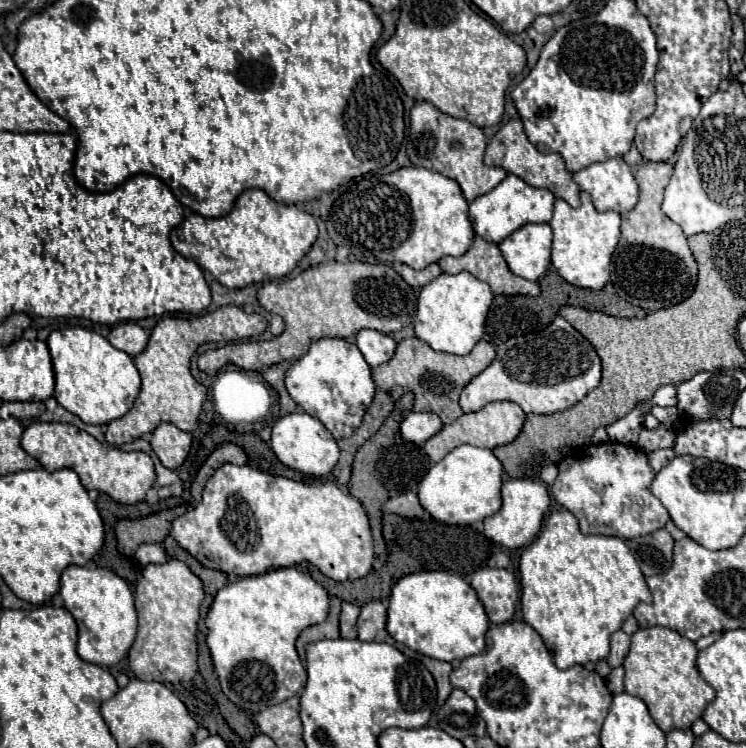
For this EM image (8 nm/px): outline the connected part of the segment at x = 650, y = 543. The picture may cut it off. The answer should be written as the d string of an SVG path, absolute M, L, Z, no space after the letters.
M656 530L646 536L626 540L630 552L636 556L644 576L654 576L666 572L672 562L674 540L666 530Z

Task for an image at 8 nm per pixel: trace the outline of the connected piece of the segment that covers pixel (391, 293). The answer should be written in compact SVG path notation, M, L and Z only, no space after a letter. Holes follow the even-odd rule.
M322 262L300 272L294 278L266 282L258 290L258 302L264 310L282 316L284 332L276 338L262 341L237 342L206 350L198 358L198 368L208 376L214 376L228 364L242 370L262 370L266 366L298 360L306 354L308 346L320 338L350 338L362 328L372 328L384 334L402 330L412 322L416 312L414 290L386 264L366 262ZM310 322L310 342L308 342Z

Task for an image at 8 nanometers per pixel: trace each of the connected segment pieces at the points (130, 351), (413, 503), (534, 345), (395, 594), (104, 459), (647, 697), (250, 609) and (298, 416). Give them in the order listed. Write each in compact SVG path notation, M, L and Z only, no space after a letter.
M122 322L116 328L112 328L112 332L108 334L108 342L114 348L126 352L128 356L136 356L138 352L144 350L148 334L134 322Z
M406 492L396 498L390 498L384 504L384 510L398 514L398 516L406 516L406 518L422 518L424 516L424 508L420 506L418 496L414 492Z
M556 316L542 332L516 336L500 344L494 362L462 388L460 408L476 412L488 402L508 400L518 404L526 414L554 414L582 400L600 384L600 376L600 358L594 346L562 316Z
M444 570L416 572L402 576L388 598L386 632L410 650L442 662L464 660L482 652L488 630L488 616L474 588L456 574Z
M34 422L22 434L22 448L36 458L42 468L54 472L70 468L80 476L86 490L98 490L108 494L120 504L138 504L144 500L146 490L154 484L154 462L146 452L122 452L114 446L104 446L84 430L62 422Z
M664 626L640 628L636 634L632 634L630 650L624 658L624 688L628 694L644 700L650 716L662 732L690 728L714 700L712 686L708 686L696 670L696 654L698 650L694 642Z
M296 568L270 570L220 588L206 616L206 644L222 692L252 714L298 696L306 684L306 670L294 642L304 628L324 622L326 616L326 590Z
M292 412L280 418L270 436L270 446L276 454L276 458L286 464L288 468L294 468L302 474L312 474L312 476L326 476L332 472L332 468L338 462L338 446L332 434L326 430L326 426L316 420L314 416L306 412Z

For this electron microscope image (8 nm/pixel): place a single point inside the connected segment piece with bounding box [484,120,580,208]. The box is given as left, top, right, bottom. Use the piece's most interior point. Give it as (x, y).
(509, 149)

